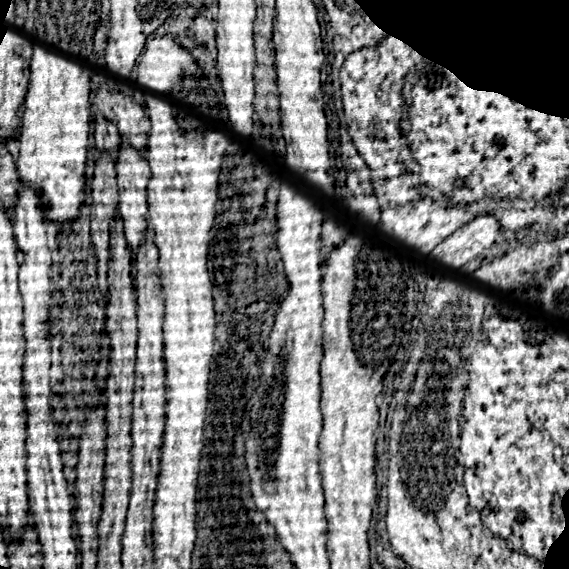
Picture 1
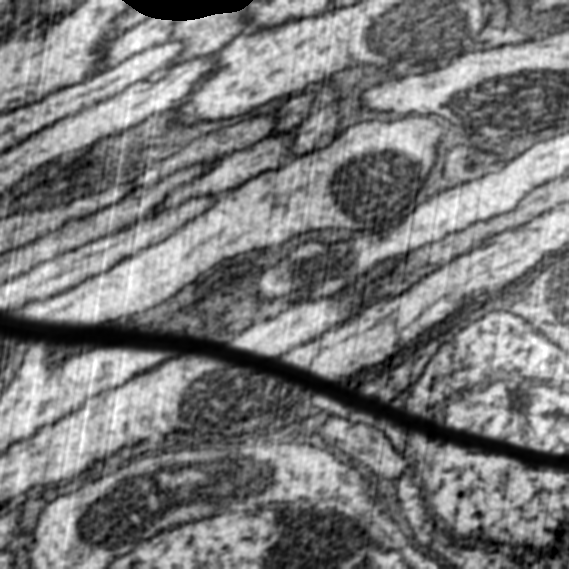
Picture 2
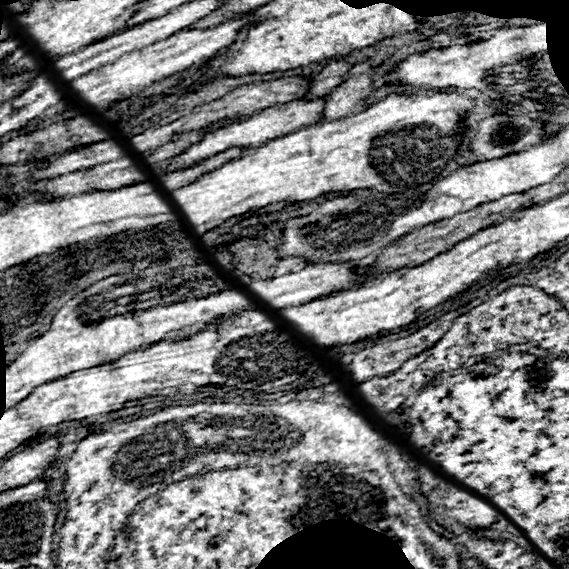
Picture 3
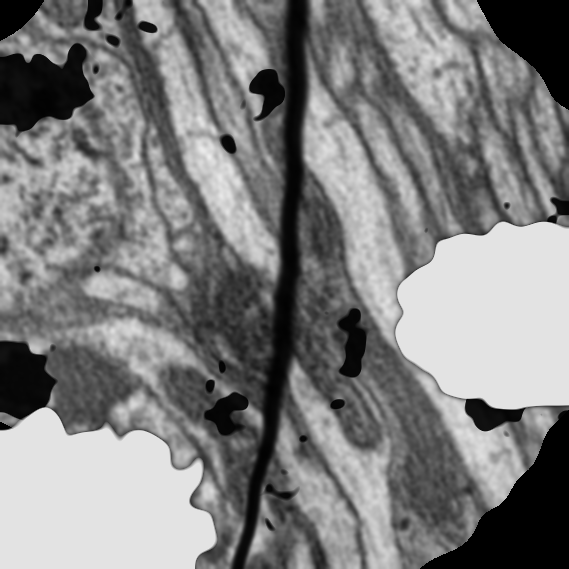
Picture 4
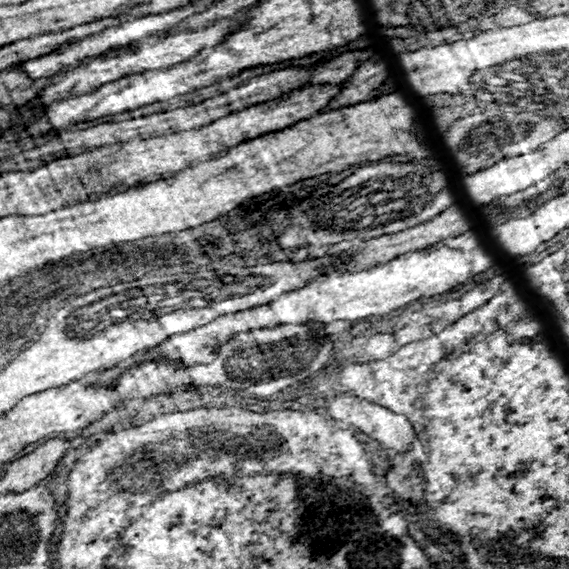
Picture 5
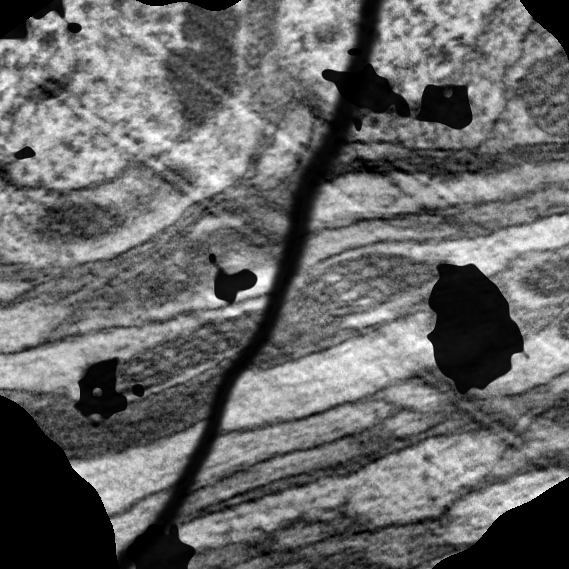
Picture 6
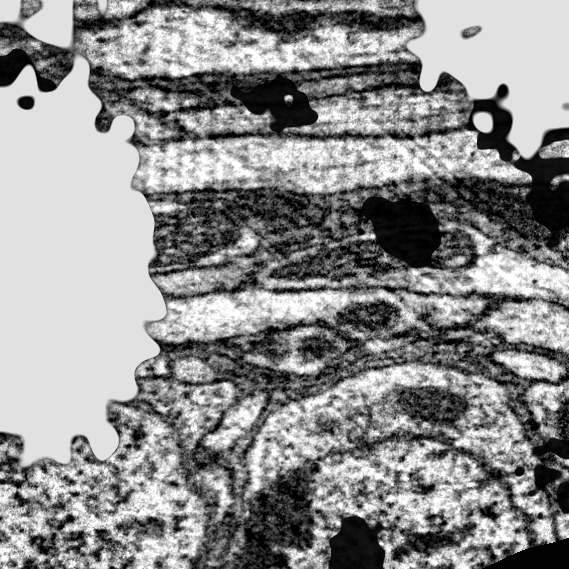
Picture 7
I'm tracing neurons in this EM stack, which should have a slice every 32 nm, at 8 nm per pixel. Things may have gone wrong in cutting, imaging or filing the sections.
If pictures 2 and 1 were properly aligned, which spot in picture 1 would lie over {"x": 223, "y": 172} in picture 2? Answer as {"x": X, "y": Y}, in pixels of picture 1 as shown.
{"x": 130, "y": 228}

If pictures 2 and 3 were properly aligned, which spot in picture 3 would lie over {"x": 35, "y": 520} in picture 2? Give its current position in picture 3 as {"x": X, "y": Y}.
{"x": 66, "y": 453}

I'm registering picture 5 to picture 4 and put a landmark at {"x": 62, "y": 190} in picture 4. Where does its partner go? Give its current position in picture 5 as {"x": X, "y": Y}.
{"x": 504, "y": 390}

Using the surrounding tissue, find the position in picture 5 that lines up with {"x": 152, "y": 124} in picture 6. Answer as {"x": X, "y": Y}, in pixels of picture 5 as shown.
{"x": 270, "y": 505}

